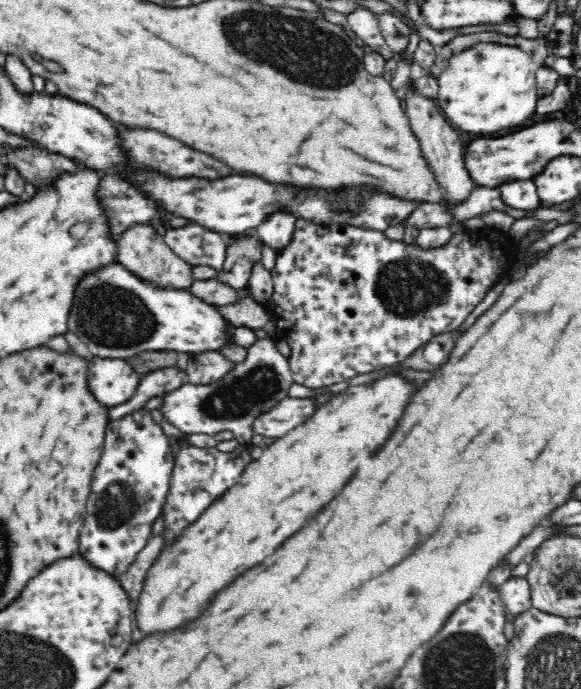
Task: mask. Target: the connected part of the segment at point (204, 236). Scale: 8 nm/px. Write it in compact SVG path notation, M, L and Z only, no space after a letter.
M199 225L170 228L164 236L168 247L190 266L222 270L227 256L227 238Z

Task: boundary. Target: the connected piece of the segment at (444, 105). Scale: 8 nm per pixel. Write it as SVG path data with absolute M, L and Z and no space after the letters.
M478 42L460 53L452 55L448 66L438 76L440 85L437 104L452 124L472 134L494 134L502 128L514 128L524 124L530 116L534 116L538 96L536 96L535 74L538 64L532 56L520 47L495 42Z

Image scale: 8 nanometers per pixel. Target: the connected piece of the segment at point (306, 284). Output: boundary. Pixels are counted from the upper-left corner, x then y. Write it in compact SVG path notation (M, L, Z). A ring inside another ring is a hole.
M297 218L291 242L278 252L276 263L271 270L273 293L264 305L271 314L276 332L280 332L280 338L290 345L289 368L292 371L293 382L311 389L332 386L332 384L350 380L360 374L370 374L370 372L382 370L388 366L396 366L404 362L408 356L412 356L418 348L428 344L434 336L458 330L474 307L482 302L486 293L494 286L495 283L492 280L496 280L504 272L504 262L496 262L490 258L488 240L484 236L478 236L478 231L454 232L452 240L445 248L422 250L414 243L408 245L403 240L388 239L383 231L368 230L344 223L316 223L311 219Z

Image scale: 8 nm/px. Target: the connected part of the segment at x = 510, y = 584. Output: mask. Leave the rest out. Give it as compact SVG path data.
M510 577L500 585L499 595L505 606L505 611L512 615L524 614L533 607L531 586L527 577Z

